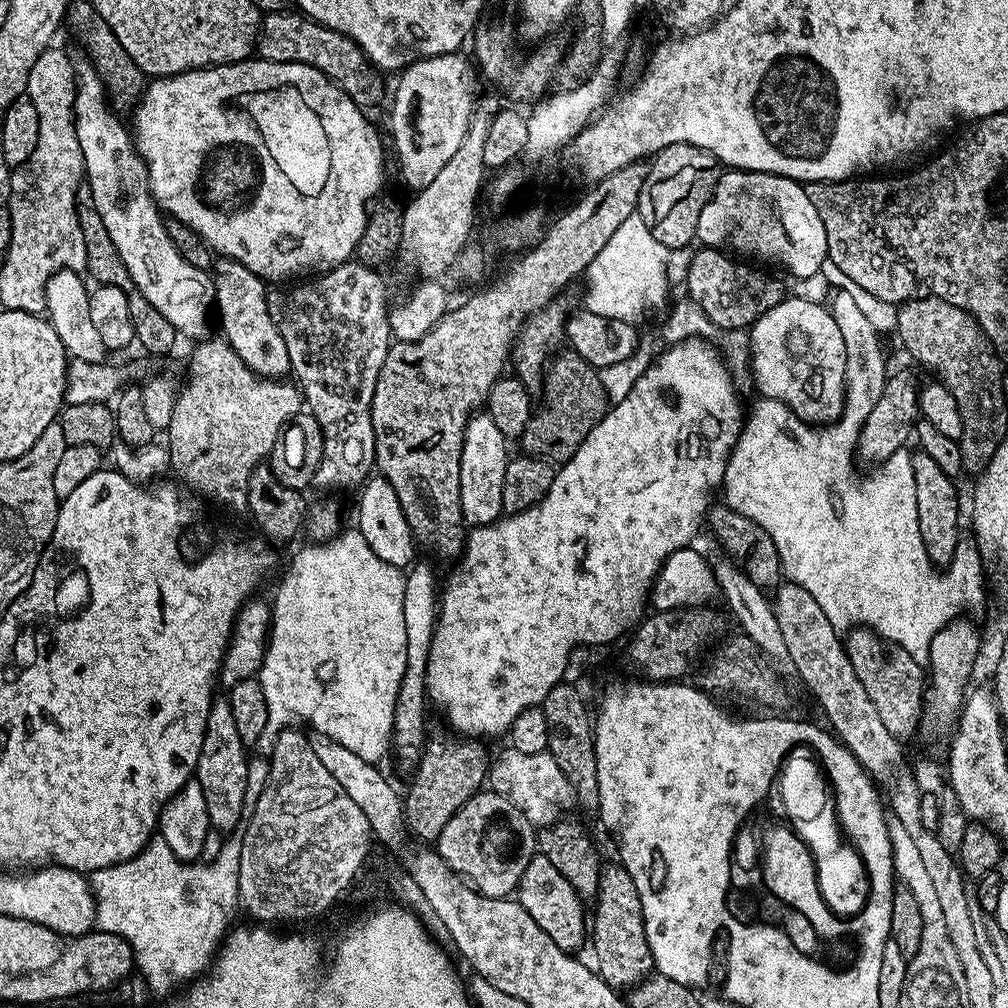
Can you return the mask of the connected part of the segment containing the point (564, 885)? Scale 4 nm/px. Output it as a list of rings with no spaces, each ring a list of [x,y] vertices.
[[[539,852],[532,856],[520,879],[516,899],[560,950],[574,954],[583,942],[585,945],[588,938],[588,912],[584,910],[585,903],[570,882],[551,865],[550,858]]]

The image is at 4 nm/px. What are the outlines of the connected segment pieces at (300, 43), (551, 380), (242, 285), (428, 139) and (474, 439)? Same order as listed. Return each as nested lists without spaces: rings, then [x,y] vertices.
[[[299,11],[270,12],[263,17],[258,41],[258,56],[259,59],[270,62],[314,66],[319,72],[329,76],[343,92],[348,93],[349,98],[357,106],[365,110],[378,107],[383,100],[385,103],[385,77],[369,60],[366,53],[348,36],[322,26],[318,21],[311,20]]]
[[[561,351],[546,369],[544,405],[541,408],[539,405],[538,411],[530,418],[526,430],[518,437],[518,444],[524,447],[521,449],[527,455],[543,456],[545,460],[553,462],[569,460],[578,450],[578,446],[582,446],[586,434],[590,434],[590,430],[598,426],[598,422],[610,407],[609,398],[600,381],[599,371],[584,361],[577,352],[564,351]]]
[[[220,258],[214,264],[214,283],[216,285],[216,299],[214,301],[215,311],[220,311],[220,328],[226,337],[228,344],[236,351],[238,358],[246,362],[246,366],[252,372],[257,372],[260,376],[266,376],[270,380],[278,380],[287,377],[291,373],[290,354],[286,351],[286,342],[282,334],[278,334],[278,326],[270,318],[268,309],[268,292],[265,281],[260,279],[258,274],[246,270],[242,262]]]
[[[454,51],[414,61],[399,73],[396,93],[391,93],[392,140],[396,143],[400,172],[412,190],[430,186],[438,170],[450,162],[458,146],[462,146],[462,138],[466,138],[468,121],[478,99],[478,68],[469,57],[468,61],[460,55]]]
[[[486,414],[471,417],[464,431],[462,446],[462,462],[458,474],[462,514],[469,525],[494,524],[501,519],[504,512],[502,502],[502,482],[506,482],[506,466],[510,459],[509,441],[494,426],[494,422]]]

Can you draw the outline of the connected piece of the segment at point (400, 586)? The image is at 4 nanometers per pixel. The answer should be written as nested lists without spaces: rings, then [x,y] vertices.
[[[359,530],[341,531],[325,543],[306,544],[293,554],[276,597],[270,600],[271,632],[258,673],[262,694],[266,694],[268,719],[277,720],[280,726],[305,720],[322,735],[337,740],[345,753],[353,752],[379,765],[394,744],[394,710],[410,659],[408,620],[404,617],[405,573],[382,562]]]

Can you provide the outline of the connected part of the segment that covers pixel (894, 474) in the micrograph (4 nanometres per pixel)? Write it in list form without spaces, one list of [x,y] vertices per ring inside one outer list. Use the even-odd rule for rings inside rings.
[[[840,292],[833,298],[832,304],[830,303],[830,311],[834,322],[838,322],[838,330],[842,330],[844,355],[848,357],[842,381],[844,409],[840,412],[840,417],[832,421],[831,424],[816,427],[801,420],[781,400],[757,399],[758,402],[753,406],[752,412],[750,408],[747,413],[744,431],[740,433],[738,442],[733,446],[732,453],[728,459],[728,465],[724,471],[722,500],[723,503],[734,509],[738,514],[746,514],[746,518],[750,518],[750,522],[758,522],[758,526],[762,526],[762,530],[766,530],[766,534],[770,534],[770,538],[774,538],[774,546],[778,546],[783,575],[791,583],[802,586],[802,590],[806,590],[812,595],[814,602],[818,602],[818,606],[822,606],[822,614],[826,614],[826,618],[830,618],[830,626],[834,626],[837,632],[841,634],[847,633],[853,626],[872,629],[877,636],[904,647],[909,651],[912,658],[919,662],[924,662],[928,659],[928,651],[934,642],[934,634],[938,634],[938,630],[942,630],[950,621],[956,619],[952,612],[955,612],[959,617],[960,614],[956,608],[964,608],[964,604],[972,604],[972,600],[980,600],[980,581],[986,578],[984,560],[980,557],[979,550],[968,541],[968,538],[961,538],[954,550],[954,558],[943,570],[937,570],[930,562],[930,558],[926,554],[926,546],[922,546],[922,534],[918,534],[918,506],[914,506],[914,466],[912,465],[911,451],[901,450],[890,454],[888,460],[884,461],[875,470],[869,471],[872,473],[864,481],[860,481],[856,477],[856,468],[852,465],[852,456],[854,460],[858,452],[862,426],[866,422],[870,410],[874,410],[874,402],[878,402],[878,398],[882,394],[886,371],[884,372],[884,356],[880,353],[880,336],[876,333],[876,328],[872,325],[871,318],[864,313],[863,306],[856,301],[857,293],[852,292]]]

